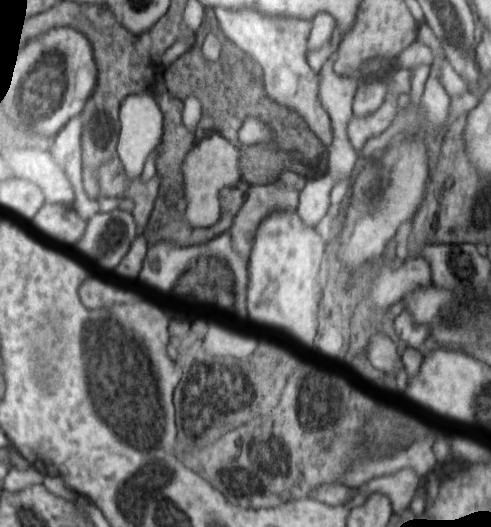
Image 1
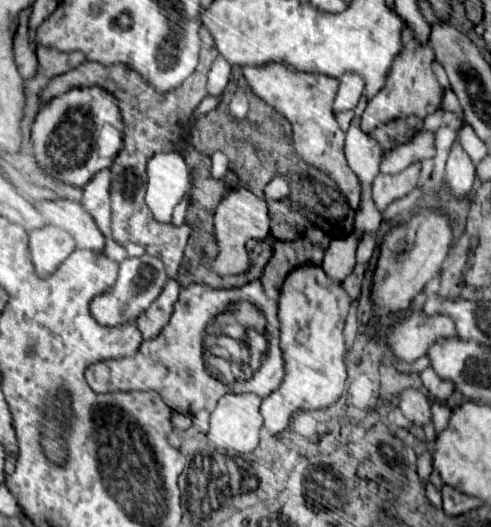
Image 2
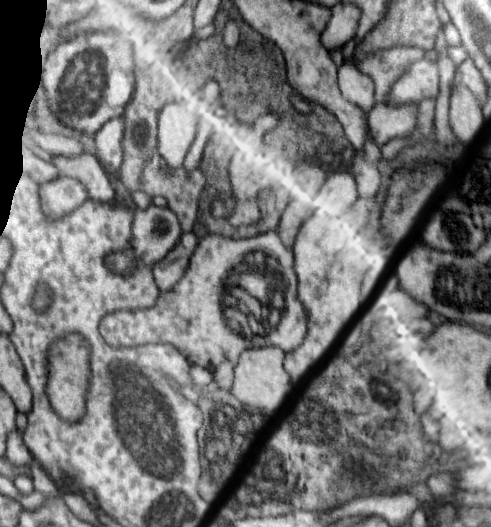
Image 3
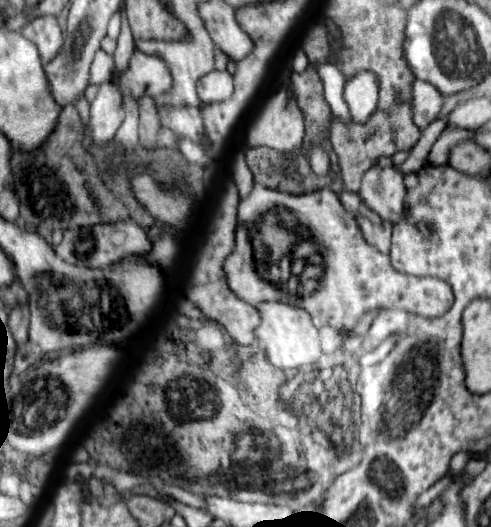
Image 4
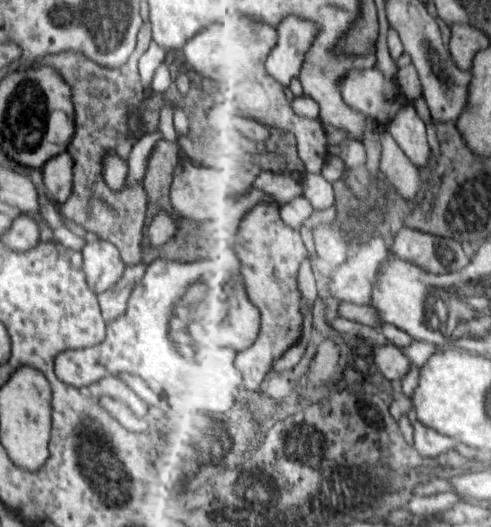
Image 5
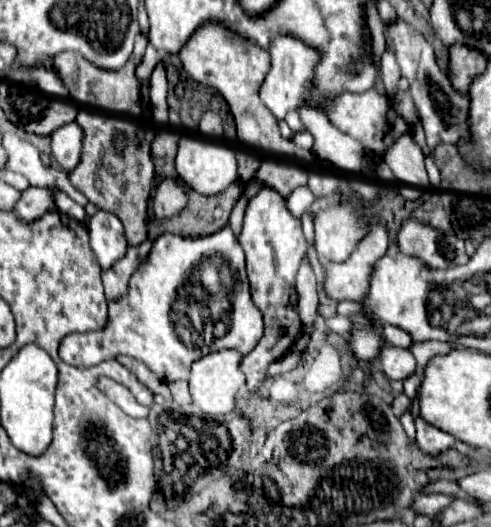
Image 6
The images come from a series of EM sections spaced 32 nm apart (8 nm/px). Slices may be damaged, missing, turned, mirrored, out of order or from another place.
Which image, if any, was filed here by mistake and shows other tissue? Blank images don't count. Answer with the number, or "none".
none

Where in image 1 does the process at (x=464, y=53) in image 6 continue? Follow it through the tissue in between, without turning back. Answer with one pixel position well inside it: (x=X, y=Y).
(x=489, y=56)

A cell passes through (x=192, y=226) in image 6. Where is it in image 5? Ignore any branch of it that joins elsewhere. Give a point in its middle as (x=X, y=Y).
(x=204, y=241)

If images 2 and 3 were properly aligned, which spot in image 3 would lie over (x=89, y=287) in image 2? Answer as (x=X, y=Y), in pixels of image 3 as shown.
(x=100, y=237)

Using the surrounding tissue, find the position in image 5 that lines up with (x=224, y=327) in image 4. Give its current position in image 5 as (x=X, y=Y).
(x=264, y=375)

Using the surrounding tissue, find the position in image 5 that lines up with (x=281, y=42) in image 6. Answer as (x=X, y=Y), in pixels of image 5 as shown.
(x=285, y=17)

